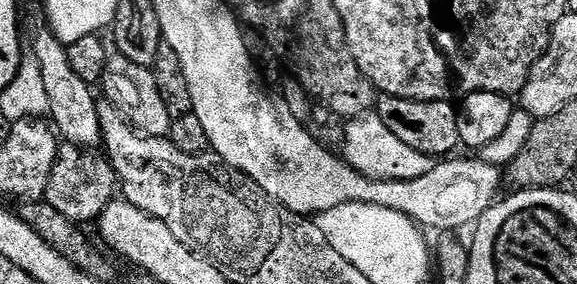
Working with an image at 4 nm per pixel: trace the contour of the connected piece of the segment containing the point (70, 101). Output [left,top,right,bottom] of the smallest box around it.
[31,23,101,151]

